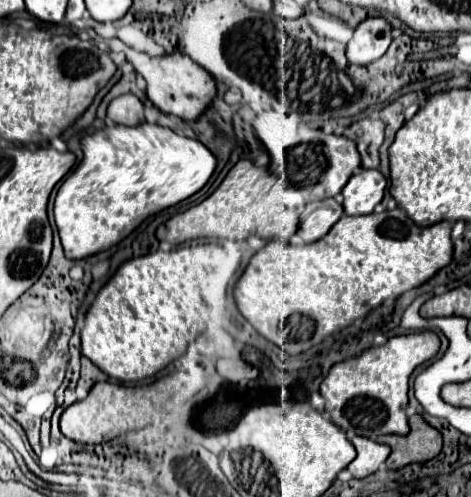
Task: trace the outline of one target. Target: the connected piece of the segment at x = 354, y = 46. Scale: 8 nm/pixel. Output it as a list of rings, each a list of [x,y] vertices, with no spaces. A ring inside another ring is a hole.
[[[384,17],[364,19],[346,47],[346,57],[354,65],[370,65],[380,59],[392,43],[392,25]]]

